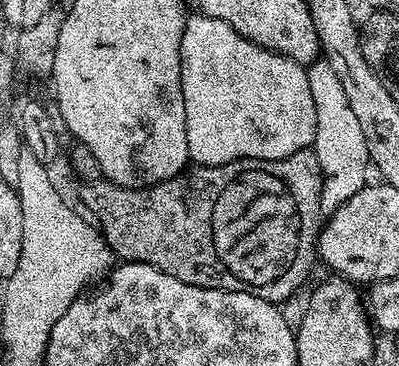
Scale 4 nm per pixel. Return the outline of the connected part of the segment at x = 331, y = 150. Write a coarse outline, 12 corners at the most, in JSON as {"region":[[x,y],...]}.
{"region":[[330,62],[307,78],[329,216],[367,185],[364,132]]}

